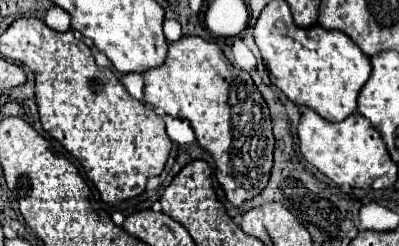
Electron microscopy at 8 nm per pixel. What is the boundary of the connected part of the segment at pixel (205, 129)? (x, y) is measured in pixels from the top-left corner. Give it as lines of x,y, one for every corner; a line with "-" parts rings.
187,35
169,43
163,65
145,71
143,77
143,101
191,123
197,143
213,155
217,181
235,207
263,191
271,173
275,139
267,103
247,71
231,65
217,43

